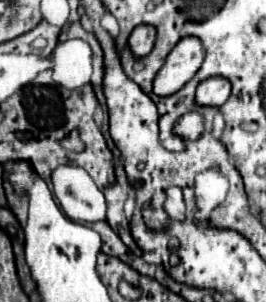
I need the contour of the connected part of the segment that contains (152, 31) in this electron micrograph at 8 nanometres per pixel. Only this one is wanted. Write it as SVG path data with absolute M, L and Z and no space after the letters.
M140 24L134 28L130 36L130 48L136 58L144 58L146 54L152 52L156 42L156 28L150 24Z

